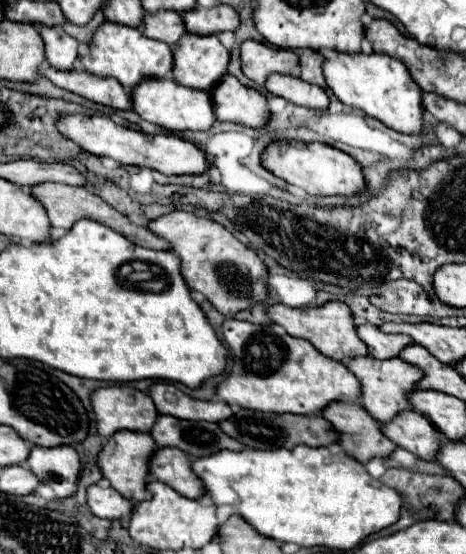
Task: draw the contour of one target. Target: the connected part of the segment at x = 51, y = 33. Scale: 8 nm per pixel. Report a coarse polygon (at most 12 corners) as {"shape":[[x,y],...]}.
{"shape":[[37,26],[47,62],[73,70],[79,58],[77,40],[61,28]]}

